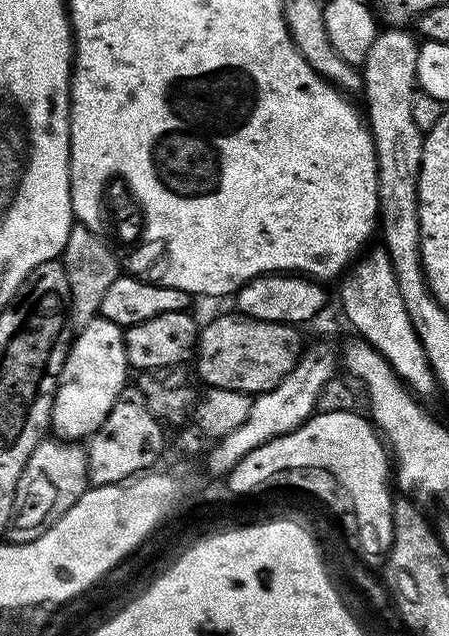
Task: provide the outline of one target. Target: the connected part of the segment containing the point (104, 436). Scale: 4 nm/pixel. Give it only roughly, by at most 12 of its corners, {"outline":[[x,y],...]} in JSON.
{"outline":[[124,390],[86,444],[96,487],[147,473],[165,431]]}

